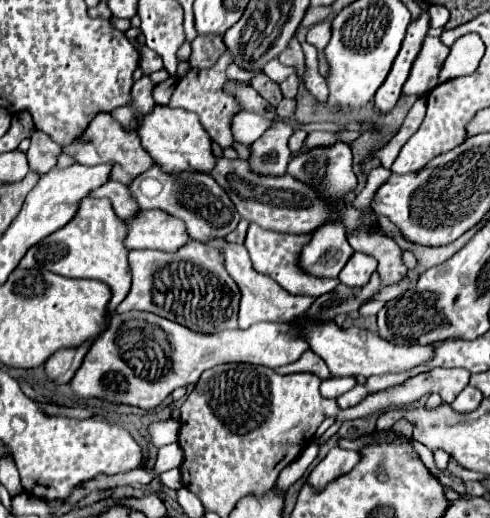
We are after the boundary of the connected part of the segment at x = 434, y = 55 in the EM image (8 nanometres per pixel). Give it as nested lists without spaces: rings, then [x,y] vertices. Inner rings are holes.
[[[425,38],[423,48],[411,68],[411,74],[403,86],[403,94],[423,96],[439,84],[439,70],[449,56],[449,46],[439,38]]]

